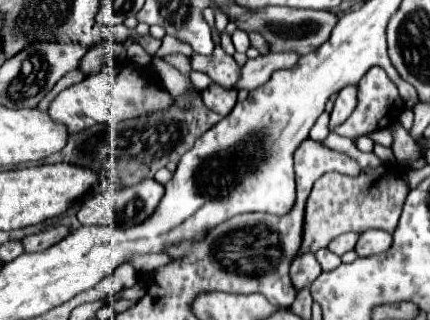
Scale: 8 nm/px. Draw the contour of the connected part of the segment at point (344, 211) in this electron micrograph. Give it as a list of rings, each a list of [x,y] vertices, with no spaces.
[[[382,165],[378,169],[362,169],[358,177],[344,177],[340,173],[326,173],[314,183],[314,189],[306,203],[302,247],[298,255],[316,253],[326,247],[334,237],[354,231],[364,233],[368,229],[384,229],[392,233],[398,225],[408,185],[402,179],[398,165]]]

